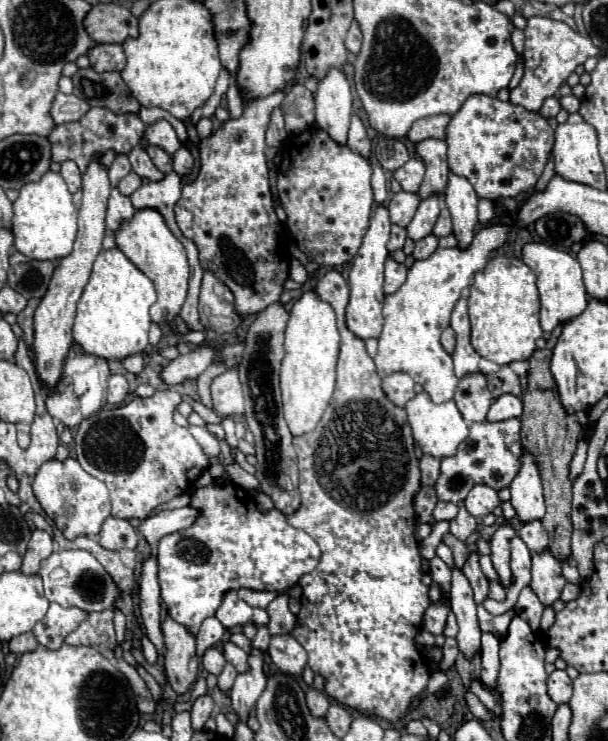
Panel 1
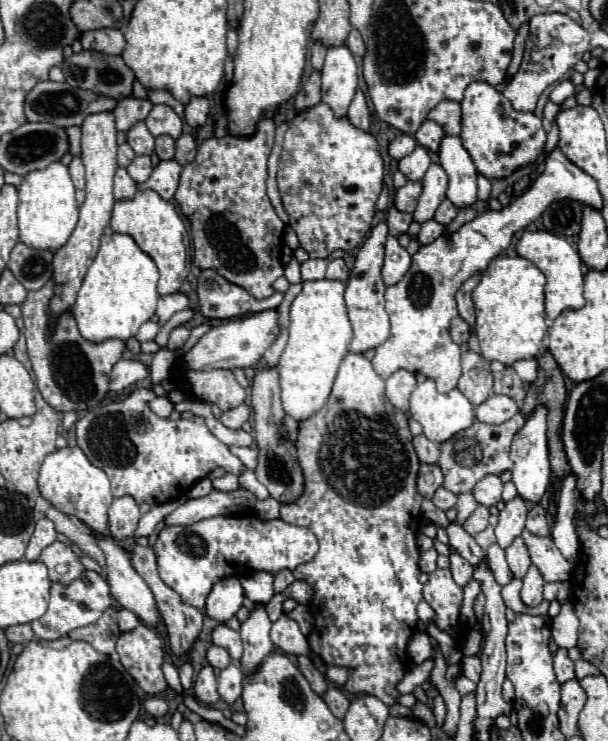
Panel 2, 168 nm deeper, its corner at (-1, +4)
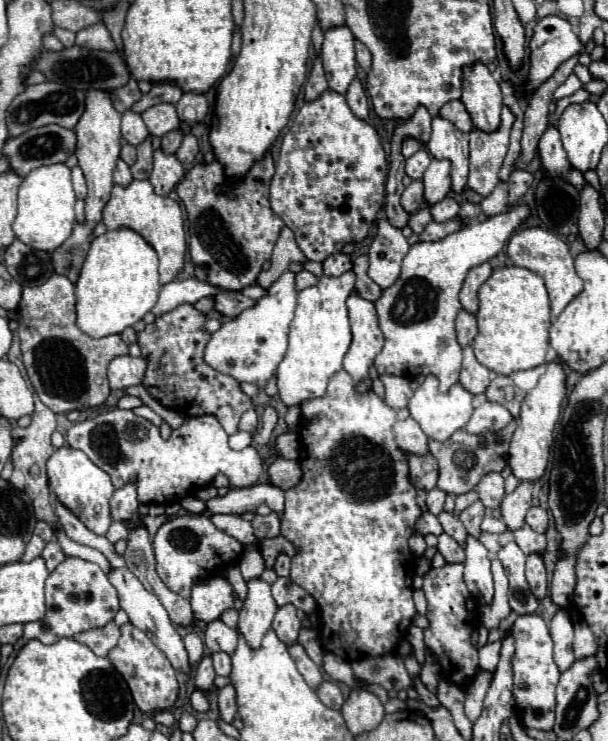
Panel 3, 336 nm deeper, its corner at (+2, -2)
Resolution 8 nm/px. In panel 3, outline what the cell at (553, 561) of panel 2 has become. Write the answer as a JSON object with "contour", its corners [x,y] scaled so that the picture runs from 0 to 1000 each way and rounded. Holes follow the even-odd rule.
{"contour":[[[863,707],[857,715],[847,715],[844,723],[847,723],[847,731],[854,734],[854,740],[857,740],[863,748],[893,748],[896,740],[900,740],[896,721],[877,718],[867,707]]]}

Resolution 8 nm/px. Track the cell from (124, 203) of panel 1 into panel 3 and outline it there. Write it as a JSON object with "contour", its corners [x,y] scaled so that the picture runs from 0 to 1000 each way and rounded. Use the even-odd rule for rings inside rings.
{"contour":[[[196,216],[192,227],[189,227],[189,235],[186,235],[186,246],[196,248],[196,251],[212,251],[215,243],[219,243],[219,238],[212,232],[212,224],[202,216]]]}

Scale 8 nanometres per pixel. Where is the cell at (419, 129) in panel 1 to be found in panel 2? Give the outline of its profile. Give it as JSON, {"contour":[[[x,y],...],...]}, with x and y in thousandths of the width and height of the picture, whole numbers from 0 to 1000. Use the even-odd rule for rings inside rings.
{"contour":[[[730,135],[724,138],[707,154],[704,159],[720,165],[734,181],[743,181],[743,184],[753,184],[760,178],[760,170],[757,170],[757,157],[760,157],[760,148],[757,148],[757,138],[747,138],[747,135]]]}

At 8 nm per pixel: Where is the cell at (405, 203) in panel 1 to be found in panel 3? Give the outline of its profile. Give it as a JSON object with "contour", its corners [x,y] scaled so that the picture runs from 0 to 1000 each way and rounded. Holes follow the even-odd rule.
{"contour":[[[679,243],[660,262],[660,278],[669,289],[679,289],[692,281],[692,275],[696,275],[696,246]]]}

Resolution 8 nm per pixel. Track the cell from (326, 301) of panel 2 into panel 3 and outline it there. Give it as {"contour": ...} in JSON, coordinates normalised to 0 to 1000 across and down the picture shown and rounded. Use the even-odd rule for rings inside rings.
{"contour":[[[567,367],[554,375],[528,372],[521,386],[492,394],[485,429],[475,443],[475,470],[456,497],[459,537],[472,551],[495,548],[502,540],[535,534],[541,510],[564,497],[564,480],[577,467],[577,443],[567,405],[581,389],[584,370]]]}

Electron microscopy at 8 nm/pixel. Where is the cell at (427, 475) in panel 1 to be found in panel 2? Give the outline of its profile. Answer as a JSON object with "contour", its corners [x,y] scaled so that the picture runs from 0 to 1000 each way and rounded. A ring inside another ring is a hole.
{"contour":[[[697,586],[681,588],[681,591],[678,591],[678,599],[681,599],[681,607],[684,607],[691,623],[697,623],[697,626],[717,626],[717,623],[720,623],[724,599],[704,594]]]}

